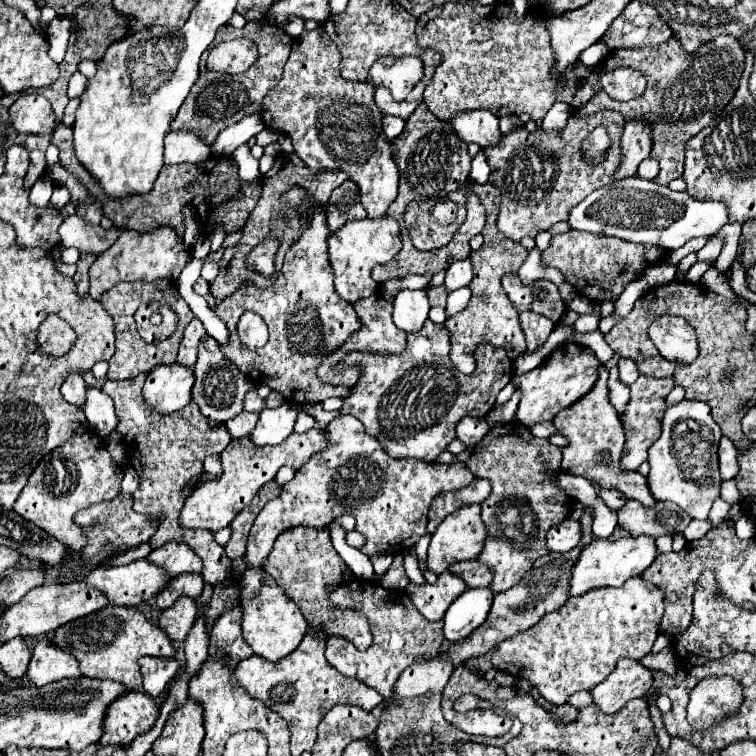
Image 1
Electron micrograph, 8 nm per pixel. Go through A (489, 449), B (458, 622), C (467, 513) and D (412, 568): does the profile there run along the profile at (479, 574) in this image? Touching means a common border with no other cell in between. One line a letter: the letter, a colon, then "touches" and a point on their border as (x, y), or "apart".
A: touches (487, 568)
B: touches (478, 587)
C: touches (460, 561)
D: apart

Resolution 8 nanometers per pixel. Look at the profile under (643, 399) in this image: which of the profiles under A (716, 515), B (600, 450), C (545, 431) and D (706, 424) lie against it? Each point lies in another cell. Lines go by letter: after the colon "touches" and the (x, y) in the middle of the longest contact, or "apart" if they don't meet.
A: apart
B: touches (623, 447)
C: apart
D: touches (659, 433)

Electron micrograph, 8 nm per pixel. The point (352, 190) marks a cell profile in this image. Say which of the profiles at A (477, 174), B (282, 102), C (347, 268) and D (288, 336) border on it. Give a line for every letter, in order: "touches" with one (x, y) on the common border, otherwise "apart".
A: apart
B: touches (360, 195)
C: touches (346, 222)
D: touches (326, 219)

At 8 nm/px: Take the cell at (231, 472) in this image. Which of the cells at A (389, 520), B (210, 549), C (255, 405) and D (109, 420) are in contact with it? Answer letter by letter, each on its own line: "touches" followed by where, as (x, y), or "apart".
A: touches (320, 450)
B: touches (180, 514)
C: apart
D: apart

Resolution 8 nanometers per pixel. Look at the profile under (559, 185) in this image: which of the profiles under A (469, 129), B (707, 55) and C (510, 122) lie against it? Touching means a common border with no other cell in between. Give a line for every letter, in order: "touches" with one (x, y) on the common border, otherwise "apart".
A: touches (496, 145)
B: touches (600, 110)
C: touches (514, 130)

